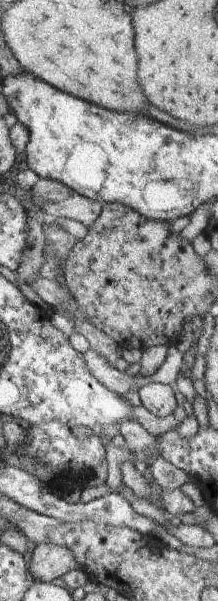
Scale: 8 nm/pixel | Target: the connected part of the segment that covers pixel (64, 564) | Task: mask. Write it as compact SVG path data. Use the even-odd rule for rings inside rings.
M53 543L36 544L27 568L37 581L61 581L68 572L75 570L86 575L71 550Z

